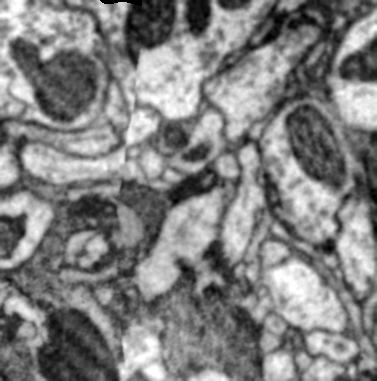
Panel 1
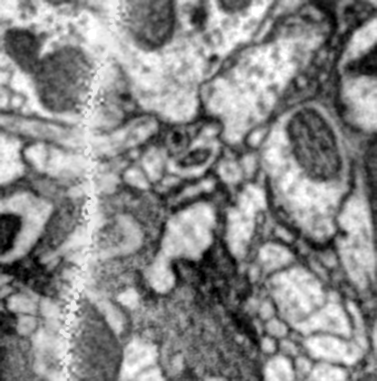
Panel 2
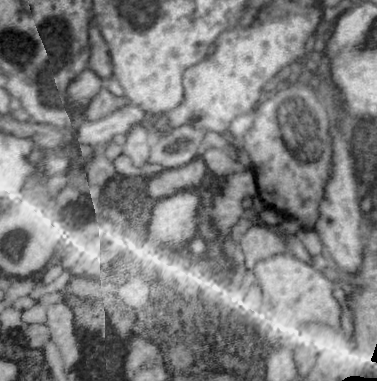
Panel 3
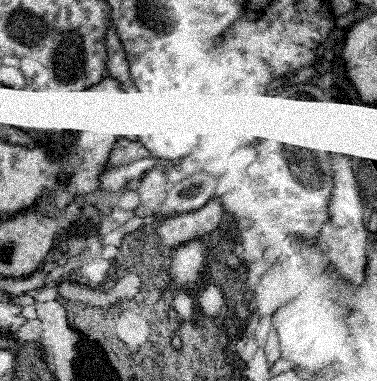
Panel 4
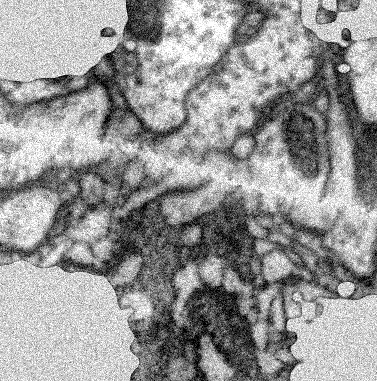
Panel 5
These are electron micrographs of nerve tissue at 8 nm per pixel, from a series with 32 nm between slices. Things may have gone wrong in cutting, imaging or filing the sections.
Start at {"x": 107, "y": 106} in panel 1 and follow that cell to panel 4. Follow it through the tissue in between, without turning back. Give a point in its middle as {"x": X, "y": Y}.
{"x": 117, "y": 62}

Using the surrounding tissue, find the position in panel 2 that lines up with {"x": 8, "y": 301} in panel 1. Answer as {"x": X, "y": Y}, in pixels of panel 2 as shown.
{"x": 7, "y": 297}

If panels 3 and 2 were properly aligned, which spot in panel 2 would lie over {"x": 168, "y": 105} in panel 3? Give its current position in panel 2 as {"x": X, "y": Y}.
{"x": 182, "y": 117}

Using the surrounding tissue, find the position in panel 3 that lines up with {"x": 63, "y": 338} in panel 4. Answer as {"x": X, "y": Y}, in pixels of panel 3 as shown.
{"x": 71, "y": 342}

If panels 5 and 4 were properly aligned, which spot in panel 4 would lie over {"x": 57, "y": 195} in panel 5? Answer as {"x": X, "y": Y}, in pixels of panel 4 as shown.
{"x": 53, "y": 222}

